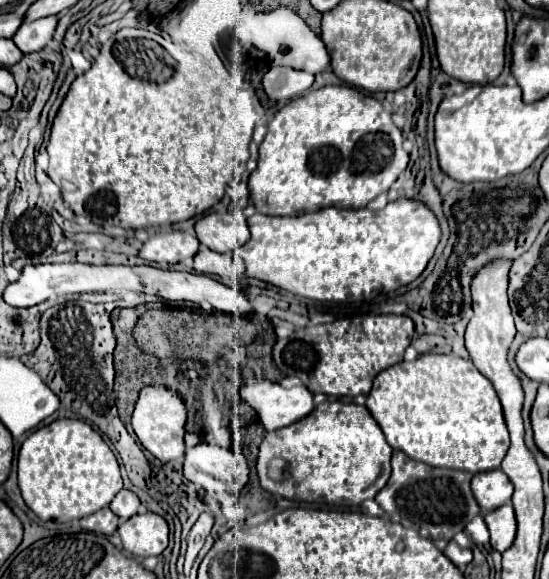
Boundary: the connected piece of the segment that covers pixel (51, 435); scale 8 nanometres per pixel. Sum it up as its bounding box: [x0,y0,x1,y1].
[18,419,122,523]

